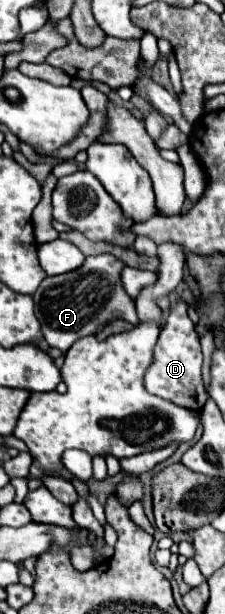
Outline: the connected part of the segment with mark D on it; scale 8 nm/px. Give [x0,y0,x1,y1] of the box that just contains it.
[144,302,206,410]

